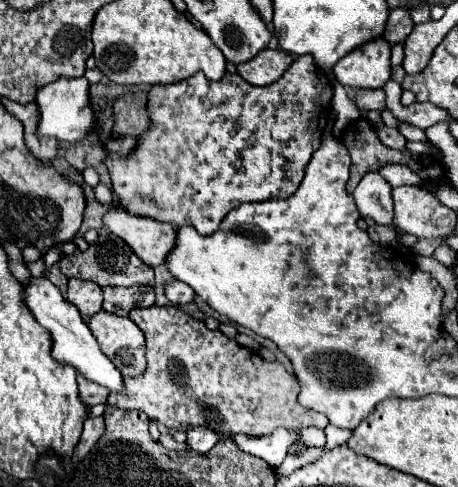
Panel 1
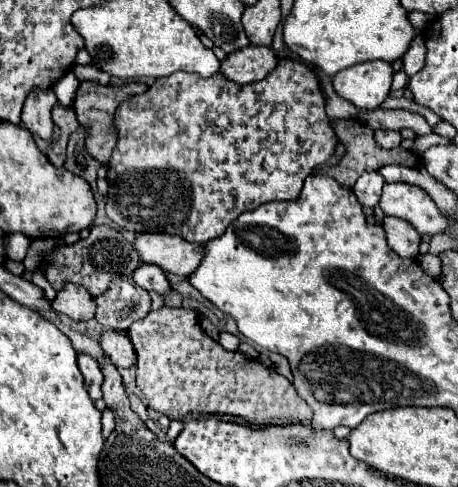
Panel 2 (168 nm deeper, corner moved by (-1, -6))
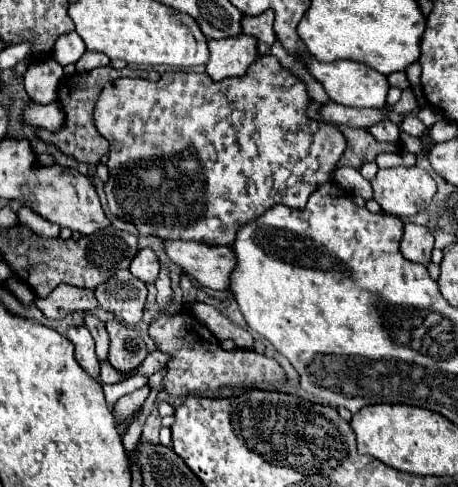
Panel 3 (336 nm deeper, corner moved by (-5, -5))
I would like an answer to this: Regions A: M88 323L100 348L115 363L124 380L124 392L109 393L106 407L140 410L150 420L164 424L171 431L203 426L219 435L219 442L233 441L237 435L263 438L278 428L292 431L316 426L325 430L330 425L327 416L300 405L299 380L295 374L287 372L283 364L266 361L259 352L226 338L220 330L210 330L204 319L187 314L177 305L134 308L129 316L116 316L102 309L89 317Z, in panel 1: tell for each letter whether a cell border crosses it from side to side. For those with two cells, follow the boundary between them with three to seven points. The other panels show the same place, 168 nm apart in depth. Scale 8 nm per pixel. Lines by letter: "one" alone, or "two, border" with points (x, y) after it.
A: two, border (128, 317), (143, 333), (146, 364), (144, 371), (138, 376), (123, 378)

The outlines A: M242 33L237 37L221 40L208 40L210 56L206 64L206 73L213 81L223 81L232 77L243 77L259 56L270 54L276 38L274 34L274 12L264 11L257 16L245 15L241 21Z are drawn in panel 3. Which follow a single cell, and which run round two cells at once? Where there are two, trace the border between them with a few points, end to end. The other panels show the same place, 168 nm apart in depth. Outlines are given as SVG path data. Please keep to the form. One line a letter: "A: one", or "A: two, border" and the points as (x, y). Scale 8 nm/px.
A: two, border (242, 32), (249, 34), (256, 40), (256, 47), (260, 55)

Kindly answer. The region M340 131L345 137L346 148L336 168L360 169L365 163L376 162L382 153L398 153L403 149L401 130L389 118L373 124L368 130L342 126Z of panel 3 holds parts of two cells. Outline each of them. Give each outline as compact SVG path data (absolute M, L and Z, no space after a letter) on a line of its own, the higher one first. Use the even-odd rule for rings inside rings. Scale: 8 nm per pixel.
M389 118L373 124L368 131L373 135L373 138L383 143L400 142L402 137L399 126L397 126L393 121L390 121Z
M342 126L340 131L345 137L346 148L336 168L360 169L365 163L376 162L377 156L382 153L398 153L403 149L401 142L380 142L367 129Z

